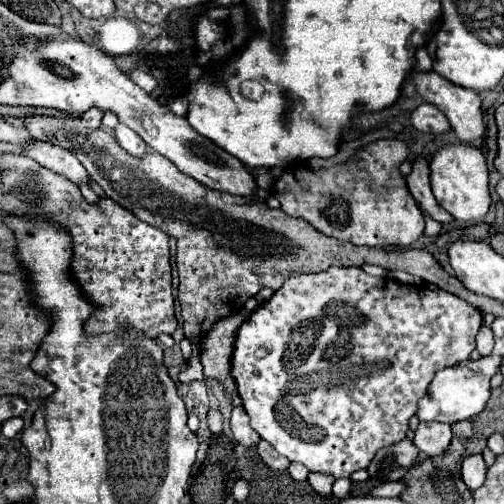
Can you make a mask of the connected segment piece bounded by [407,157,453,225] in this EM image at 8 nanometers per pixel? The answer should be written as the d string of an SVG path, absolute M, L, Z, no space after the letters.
M417 157L415 159L415 165L413 165L413 171L407 175L407 187L409 187L409 193L413 195L413 199L417 201L419 209L433 217L435 221L439 221L441 225L447 225L453 221L453 217L443 209L439 207L439 203L435 201L433 193L431 193L431 183L429 183L429 165L423 157Z

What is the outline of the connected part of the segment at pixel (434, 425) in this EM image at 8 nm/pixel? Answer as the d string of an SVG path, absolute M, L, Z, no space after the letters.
M421 421L413 443L427 457L435 457L447 449L451 443L451 425L443 425L439 421Z

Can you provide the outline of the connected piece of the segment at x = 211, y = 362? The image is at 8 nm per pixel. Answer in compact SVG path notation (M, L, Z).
M239 311L235 315L217 321L207 337L201 339L201 363L207 377L215 377L225 385L227 395L235 393L235 381L231 377L231 353L235 343L235 333L239 325L249 317L249 311Z

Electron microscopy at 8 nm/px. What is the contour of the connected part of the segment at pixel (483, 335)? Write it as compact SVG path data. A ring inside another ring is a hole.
M483 325L477 333L477 351L481 355L487 355L487 353L491 353L491 349L493 349L493 331L491 331L491 327Z

